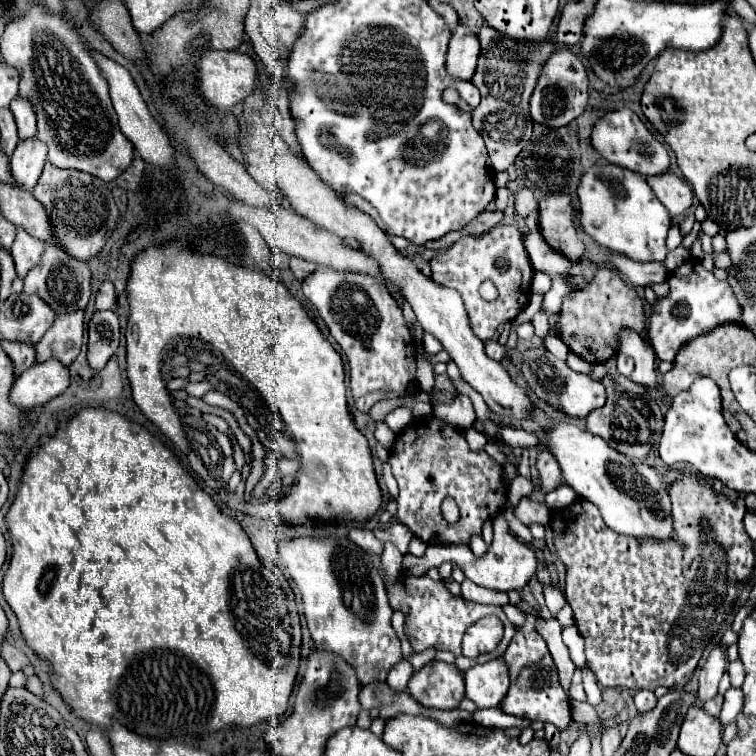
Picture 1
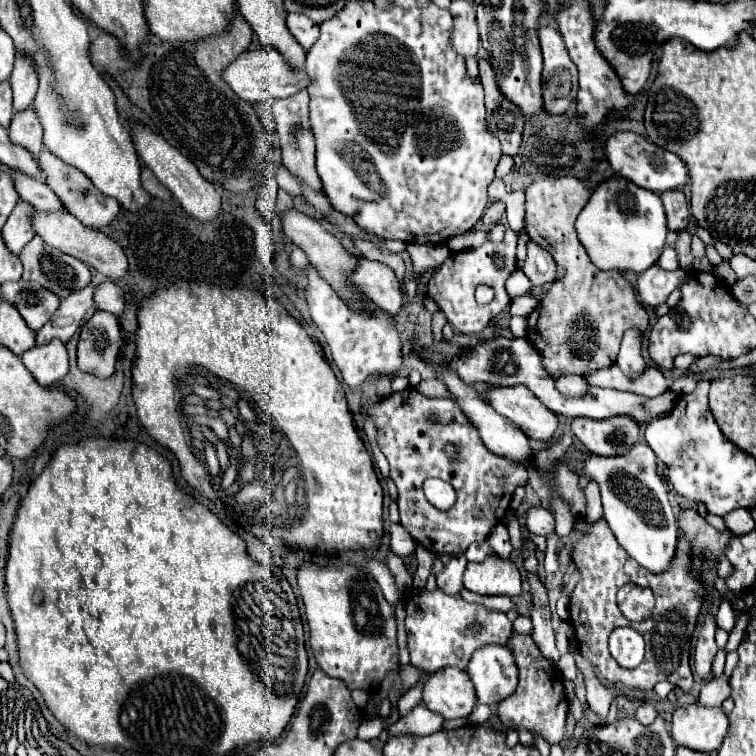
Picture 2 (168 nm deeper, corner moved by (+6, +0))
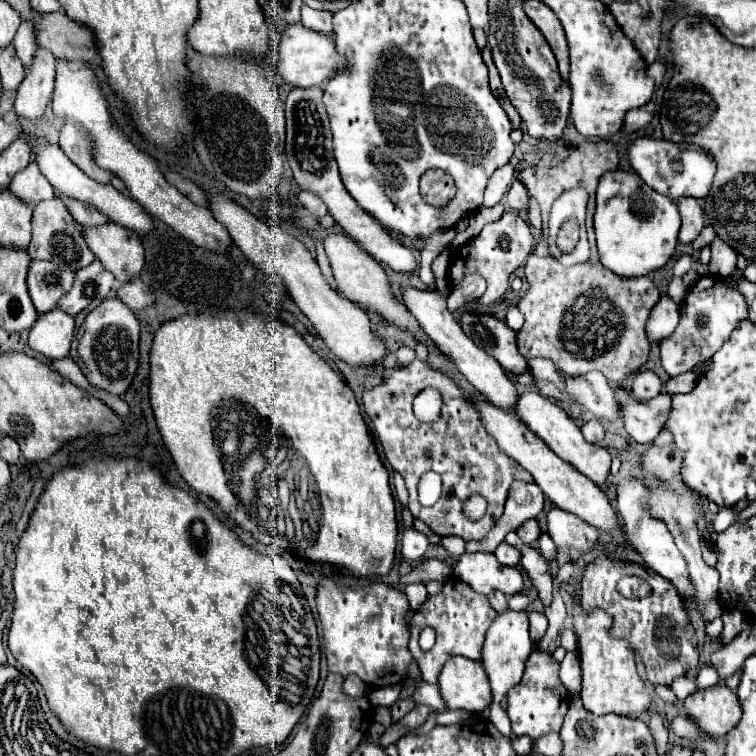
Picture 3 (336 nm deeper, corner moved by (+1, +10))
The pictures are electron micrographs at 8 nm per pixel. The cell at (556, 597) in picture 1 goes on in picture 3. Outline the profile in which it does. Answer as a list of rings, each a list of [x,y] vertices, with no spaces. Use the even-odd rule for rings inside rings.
[[[533,517],[533,519],[527,519],[525,523],[521,523],[521,525],[519,525],[517,535],[519,535],[525,543],[533,543],[533,541],[537,541],[537,537],[541,535],[539,521],[537,521],[535,517]]]

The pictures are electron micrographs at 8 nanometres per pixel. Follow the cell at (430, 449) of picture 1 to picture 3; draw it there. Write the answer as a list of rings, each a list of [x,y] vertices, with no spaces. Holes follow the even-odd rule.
[[[419,359],[397,367],[387,381],[363,393],[363,409],[379,435],[389,465],[405,479],[413,517],[427,523],[441,537],[457,535],[465,541],[481,541],[503,515],[509,485],[515,479],[527,483],[533,481],[517,461],[499,449],[493,437],[485,431],[475,405],[461,393],[443,367]],[[427,387],[433,387],[443,395],[443,413],[435,423],[423,423],[413,413],[415,395]],[[425,471],[435,471],[443,479],[441,499],[433,507],[423,507],[417,501],[417,483]],[[471,493],[479,493],[487,499],[487,513],[479,521],[469,521],[461,509]]]

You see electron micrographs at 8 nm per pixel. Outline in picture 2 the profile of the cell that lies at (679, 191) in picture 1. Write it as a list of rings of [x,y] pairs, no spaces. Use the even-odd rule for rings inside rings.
[[[664,191],[664,195],[660,195],[664,209],[666,209],[666,217],[668,217],[668,229],[672,231],[682,231],[688,225],[688,201],[684,197],[682,191]]]

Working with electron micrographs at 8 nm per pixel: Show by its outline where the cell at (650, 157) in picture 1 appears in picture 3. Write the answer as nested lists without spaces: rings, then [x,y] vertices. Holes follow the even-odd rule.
[[[639,137],[629,147],[629,161],[633,169],[639,173],[639,177],[651,189],[655,189],[661,195],[667,195],[673,201],[681,197],[693,197],[693,199],[707,197],[715,175],[713,155],[697,147],[695,143],[671,143],[665,139]]]

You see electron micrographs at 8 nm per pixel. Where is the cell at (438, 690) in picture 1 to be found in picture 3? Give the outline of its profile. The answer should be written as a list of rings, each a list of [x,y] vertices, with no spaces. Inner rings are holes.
[[[451,657],[441,675],[439,691],[449,709],[463,709],[469,713],[481,713],[491,705],[489,681],[485,681],[485,669],[479,661],[465,657]]]

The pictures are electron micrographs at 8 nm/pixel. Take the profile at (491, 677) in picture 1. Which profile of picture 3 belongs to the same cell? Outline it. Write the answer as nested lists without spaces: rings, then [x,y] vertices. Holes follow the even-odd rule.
[[[503,611],[493,619],[493,625],[487,631],[487,639],[483,645],[483,667],[491,681],[493,701],[501,701],[511,687],[515,687],[525,671],[525,661],[533,651],[533,641],[529,639],[529,621],[525,611]]]

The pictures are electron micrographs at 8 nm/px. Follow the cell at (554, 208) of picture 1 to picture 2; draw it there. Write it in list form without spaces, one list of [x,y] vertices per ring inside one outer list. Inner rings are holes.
[[[558,177],[558,179],[540,179],[536,183],[530,183],[526,189],[526,233],[528,237],[538,243],[542,249],[546,249],[558,265],[566,269],[566,275],[550,285],[550,289],[542,295],[540,307],[532,313],[534,315],[534,331],[532,331],[532,315],[528,317],[528,339],[536,345],[536,349],[544,357],[544,367],[550,375],[558,377],[562,371],[576,373],[576,375],[588,375],[594,369],[608,367],[616,361],[620,341],[626,329],[638,327],[644,331],[648,327],[648,311],[646,307],[636,299],[632,283],[628,283],[620,271],[604,271],[598,269],[592,259],[588,259],[588,253],[584,251],[584,245],[580,243],[576,235],[576,217],[582,211],[584,203],[590,197],[590,191],[584,187],[582,181],[574,177]]]

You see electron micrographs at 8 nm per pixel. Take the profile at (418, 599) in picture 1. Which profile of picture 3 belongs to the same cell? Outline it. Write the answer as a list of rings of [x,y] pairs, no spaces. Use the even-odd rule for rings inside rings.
[[[455,577],[445,581],[443,593],[435,595],[435,597],[427,597],[427,601],[411,617],[411,641],[409,641],[409,651],[413,653],[415,661],[419,663],[423,681],[437,683],[437,677],[439,677],[445,661],[453,655],[481,661],[481,645],[485,641],[485,633],[487,633],[493,617],[497,617],[497,611],[489,605],[487,597],[475,593],[469,585],[465,585],[463,581],[457,581]],[[423,627],[433,627],[437,633],[437,641],[431,651],[421,651],[421,647],[419,647],[419,633]]]

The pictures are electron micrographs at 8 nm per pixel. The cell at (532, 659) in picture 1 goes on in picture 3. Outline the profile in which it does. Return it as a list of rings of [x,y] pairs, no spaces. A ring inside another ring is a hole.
[[[535,649],[529,655],[529,661],[525,665],[523,679],[519,681],[519,685],[515,685],[509,691],[507,699],[509,699],[507,715],[511,719],[513,735],[517,737],[527,735],[531,739],[539,739],[541,735],[547,735],[553,731],[557,733],[563,725],[563,717],[569,707],[569,691],[559,679],[559,663],[549,653]]]

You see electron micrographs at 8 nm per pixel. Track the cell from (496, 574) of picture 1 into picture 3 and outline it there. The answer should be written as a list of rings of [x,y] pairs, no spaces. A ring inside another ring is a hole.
[[[477,551],[463,555],[453,565],[453,575],[467,585],[471,585],[473,591],[487,595],[489,591],[497,589],[505,595],[515,595],[523,591],[523,577],[515,567],[499,565],[493,553]]]

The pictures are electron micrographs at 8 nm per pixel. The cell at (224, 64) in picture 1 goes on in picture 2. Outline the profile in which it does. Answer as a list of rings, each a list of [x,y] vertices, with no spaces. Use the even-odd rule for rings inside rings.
[[[264,47],[264,49],[258,49],[258,51],[244,51],[240,57],[236,57],[224,69],[222,79],[236,93],[236,97],[240,97],[240,99],[244,99],[248,103],[254,103],[254,101],[260,101],[260,103],[276,101],[276,99],[282,99],[282,97],[290,97],[296,91],[308,87],[306,71],[302,71],[302,73],[292,71],[284,63],[282,55],[276,49],[272,49],[272,47]]]

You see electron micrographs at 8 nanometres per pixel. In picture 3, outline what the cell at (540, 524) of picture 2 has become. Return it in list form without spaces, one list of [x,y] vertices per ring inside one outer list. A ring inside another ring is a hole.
[[[553,507],[549,511],[547,525],[557,549],[575,547],[581,555],[585,555],[593,545],[599,543],[599,533],[595,527],[587,525],[585,521],[577,519],[567,511],[561,511],[559,507]]]

